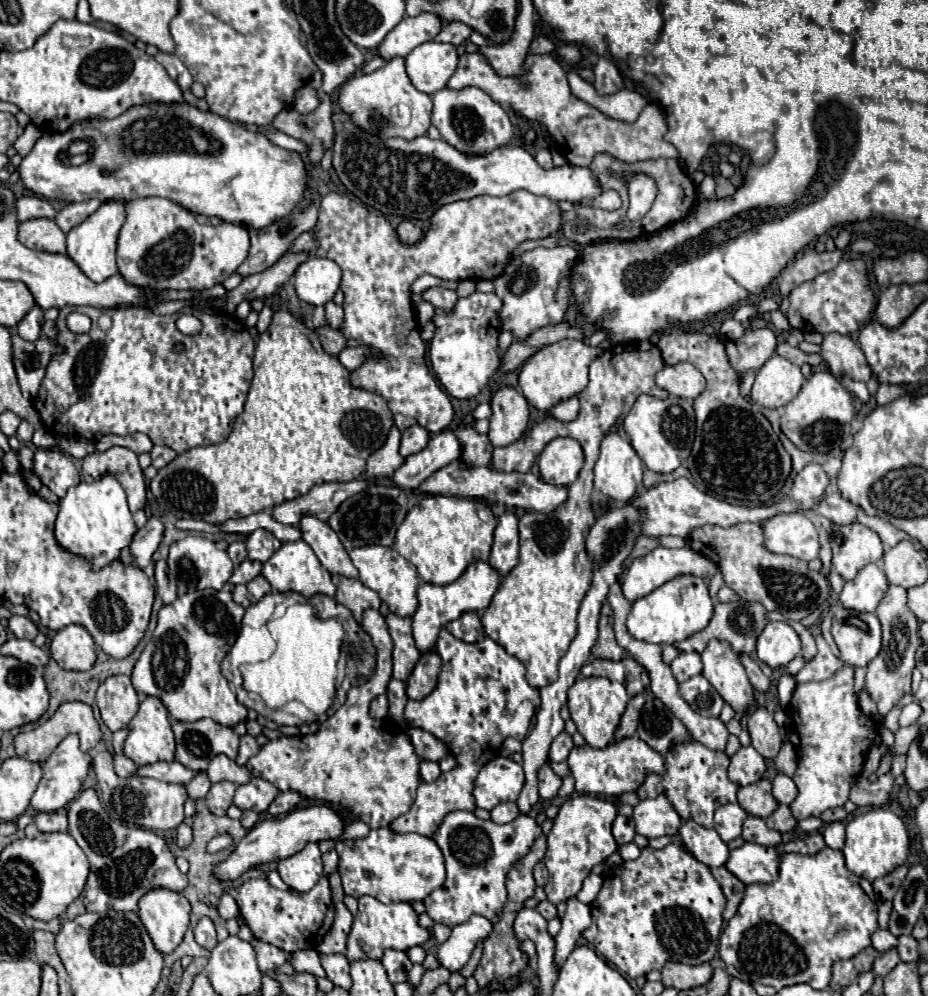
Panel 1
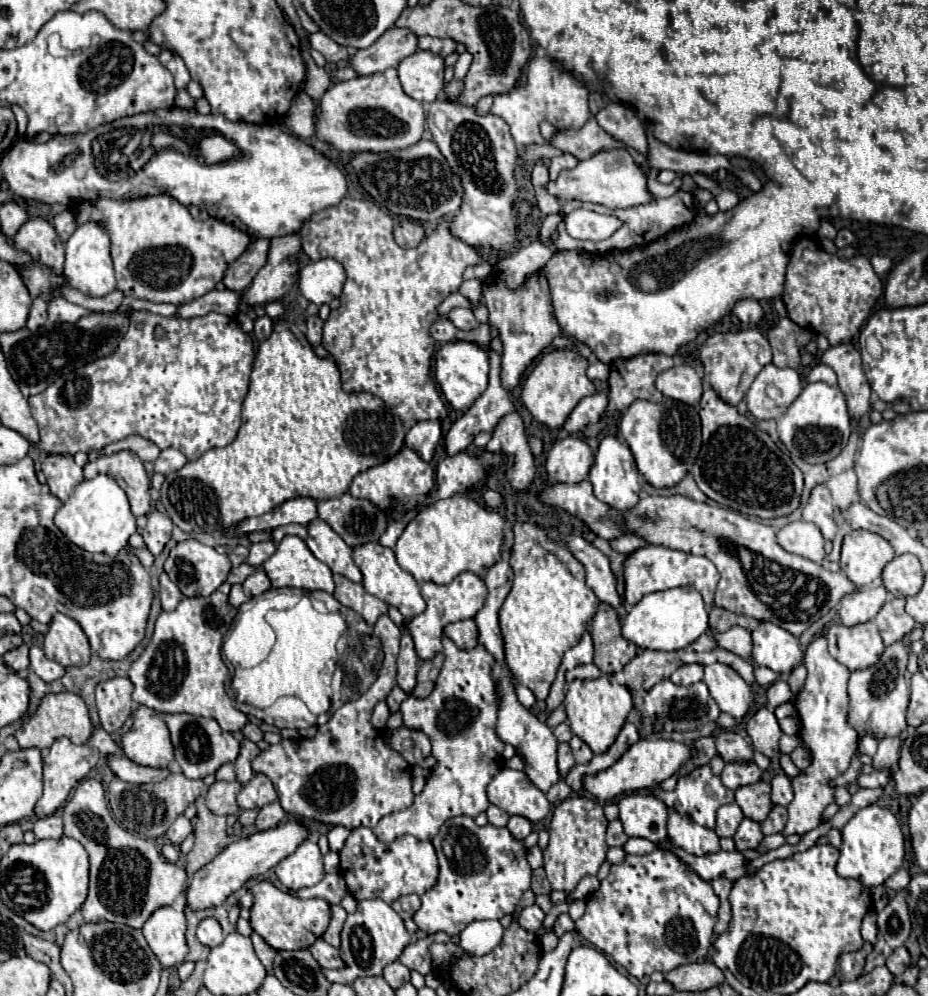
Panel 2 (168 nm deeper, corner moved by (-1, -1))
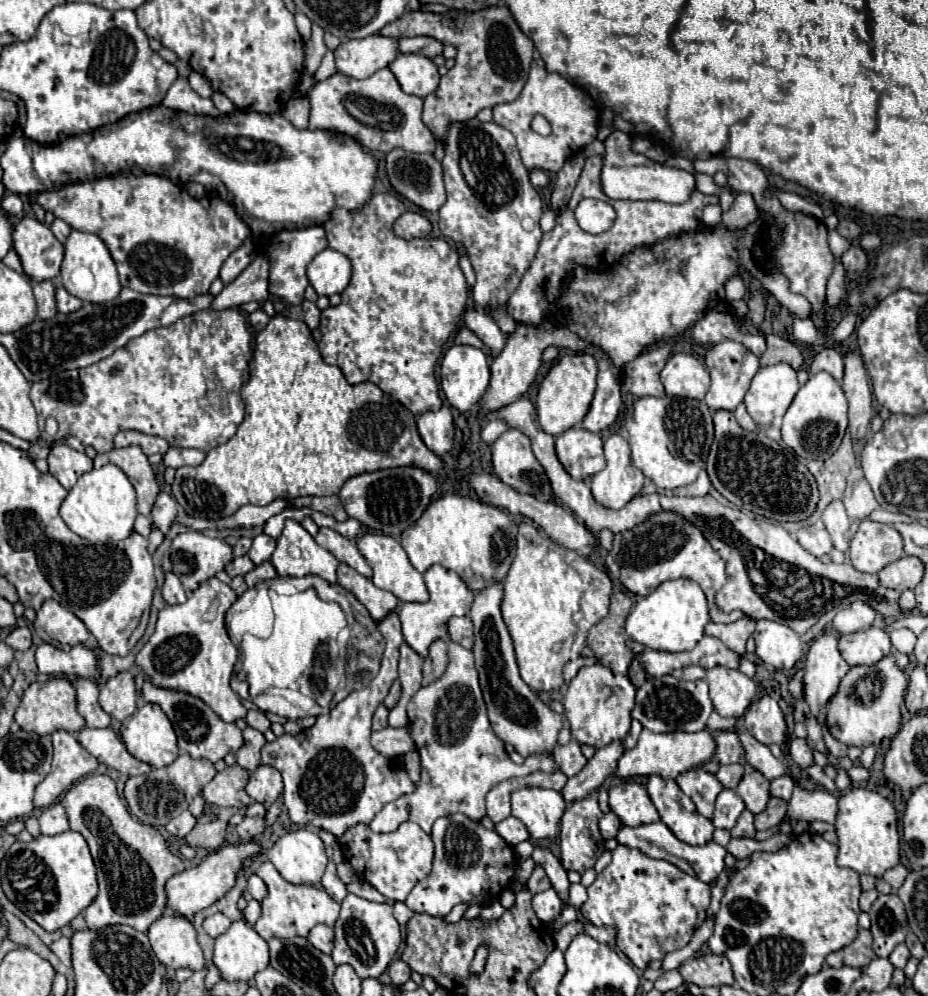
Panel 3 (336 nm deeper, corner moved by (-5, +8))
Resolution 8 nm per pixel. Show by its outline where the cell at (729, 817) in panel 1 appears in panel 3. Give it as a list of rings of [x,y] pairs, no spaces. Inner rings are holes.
[[[723,789],[715,801],[715,813],[711,821],[715,827],[729,831],[733,829],[735,821],[743,811],[745,811],[745,803],[741,801],[741,797],[733,789]]]

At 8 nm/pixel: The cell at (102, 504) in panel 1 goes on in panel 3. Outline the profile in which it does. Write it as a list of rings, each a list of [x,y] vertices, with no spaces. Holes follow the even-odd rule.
[[[103,465],[101,469],[83,473],[77,479],[75,487],[69,491],[61,505],[61,517],[67,523],[67,527],[83,539],[89,541],[125,539],[133,531],[133,521],[137,517],[135,489],[117,465]]]

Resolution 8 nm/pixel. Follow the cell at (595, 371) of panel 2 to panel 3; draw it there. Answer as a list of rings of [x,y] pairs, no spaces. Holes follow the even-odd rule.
[[[615,365],[599,371],[597,377],[597,391],[591,403],[587,417],[583,419],[583,427],[593,433],[601,433],[609,429],[621,411],[621,385],[619,385],[619,369]]]

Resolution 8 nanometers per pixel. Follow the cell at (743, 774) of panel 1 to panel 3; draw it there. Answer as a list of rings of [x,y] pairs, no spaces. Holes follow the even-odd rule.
[[[737,763],[737,765],[719,765],[719,771],[715,773],[715,777],[719,779],[719,783],[721,783],[723,787],[735,789],[735,787],[739,785],[743,773],[745,773],[745,767],[739,765],[739,763]]]

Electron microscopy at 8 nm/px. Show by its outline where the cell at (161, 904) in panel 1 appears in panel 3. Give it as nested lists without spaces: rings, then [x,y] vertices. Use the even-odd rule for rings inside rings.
[[[163,915],[149,927],[149,943],[157,959],[171,969],[201,971],[207,963],[193,925],[179,915]]]

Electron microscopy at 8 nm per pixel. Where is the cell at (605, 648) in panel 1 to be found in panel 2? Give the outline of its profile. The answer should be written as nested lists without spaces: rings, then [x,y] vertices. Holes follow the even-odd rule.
[[[599,604],[591,622],[591,636],[595,644],[593,662],[603,674],[619,672],[637,654],[637,646],[621,638],[617,612],[609,604]]]

